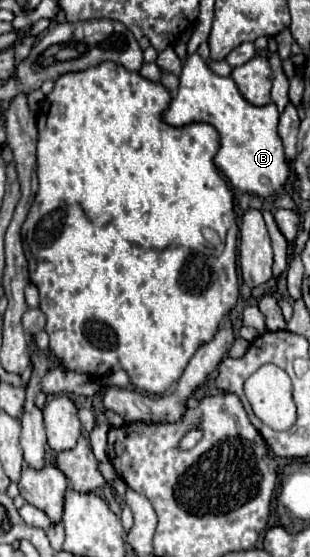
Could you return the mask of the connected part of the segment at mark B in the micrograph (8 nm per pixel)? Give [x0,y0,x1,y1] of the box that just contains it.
[164,53,292,199]

